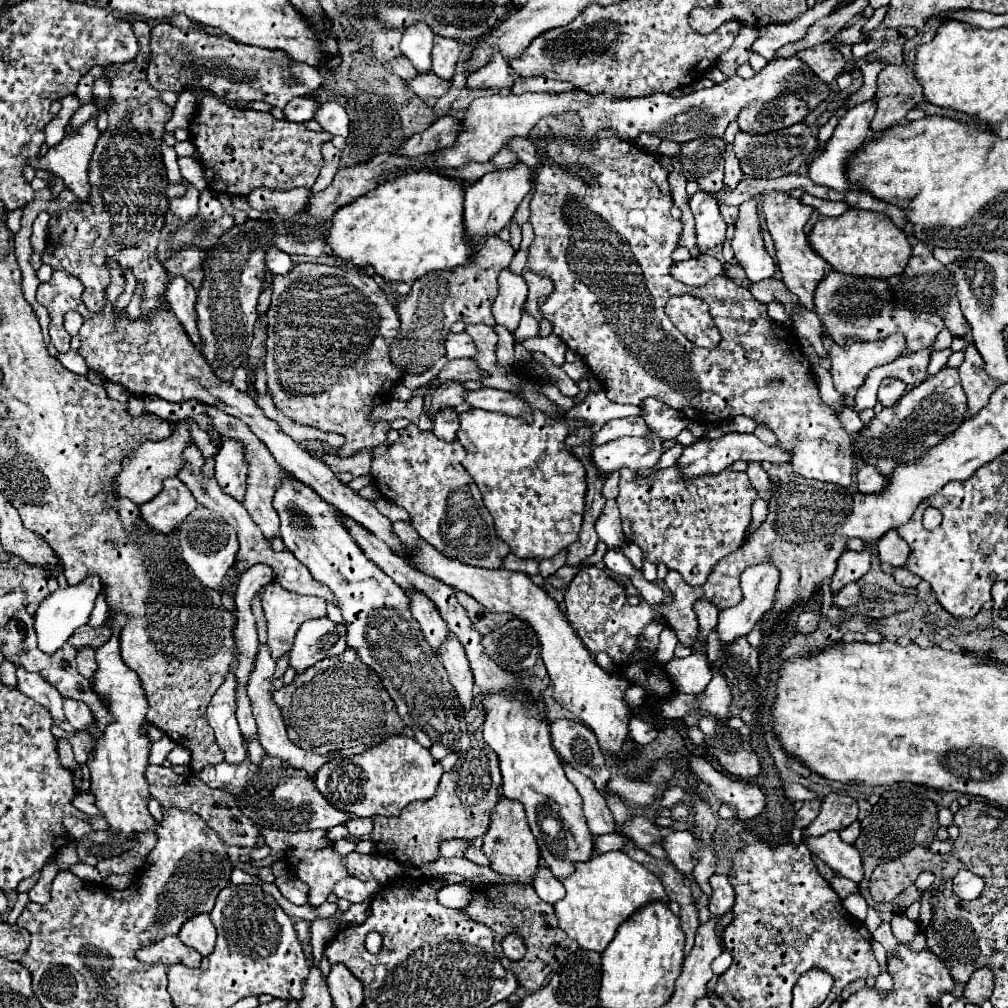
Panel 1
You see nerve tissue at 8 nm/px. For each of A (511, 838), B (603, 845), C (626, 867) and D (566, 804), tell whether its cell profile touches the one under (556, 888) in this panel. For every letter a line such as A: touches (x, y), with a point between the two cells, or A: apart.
A: touches (535, 875)
B: apart
C: touches (563, 896)
D: touches (552, 873)

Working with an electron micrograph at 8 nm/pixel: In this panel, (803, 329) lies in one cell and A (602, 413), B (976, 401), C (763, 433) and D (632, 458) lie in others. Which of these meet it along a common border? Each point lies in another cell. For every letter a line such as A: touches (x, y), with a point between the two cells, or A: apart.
A: apart
B: apart
C: apart
D: apart

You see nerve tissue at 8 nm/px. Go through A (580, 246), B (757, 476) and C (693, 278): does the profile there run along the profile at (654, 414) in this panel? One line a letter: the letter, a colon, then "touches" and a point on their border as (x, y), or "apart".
A: touches (666, 405)
B: apart
C: apart

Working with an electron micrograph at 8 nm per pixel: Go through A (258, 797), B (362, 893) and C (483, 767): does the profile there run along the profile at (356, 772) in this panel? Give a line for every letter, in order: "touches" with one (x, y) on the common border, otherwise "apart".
A: touches (330, 801)
B: apart
C: touches (411, 802)

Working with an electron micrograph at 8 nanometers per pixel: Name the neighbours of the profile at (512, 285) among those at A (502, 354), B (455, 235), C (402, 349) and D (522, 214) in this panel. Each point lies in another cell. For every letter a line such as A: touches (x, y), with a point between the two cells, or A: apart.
A: touches (505, 327)
B: apart
C: touches (497, 294)
D: apart

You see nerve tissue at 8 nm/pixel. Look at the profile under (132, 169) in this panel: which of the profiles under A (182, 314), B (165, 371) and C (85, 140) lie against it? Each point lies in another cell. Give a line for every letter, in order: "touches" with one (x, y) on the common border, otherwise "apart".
A: touches (166, 293)
B: touches (82, 284)
C: touches (88, 178)

